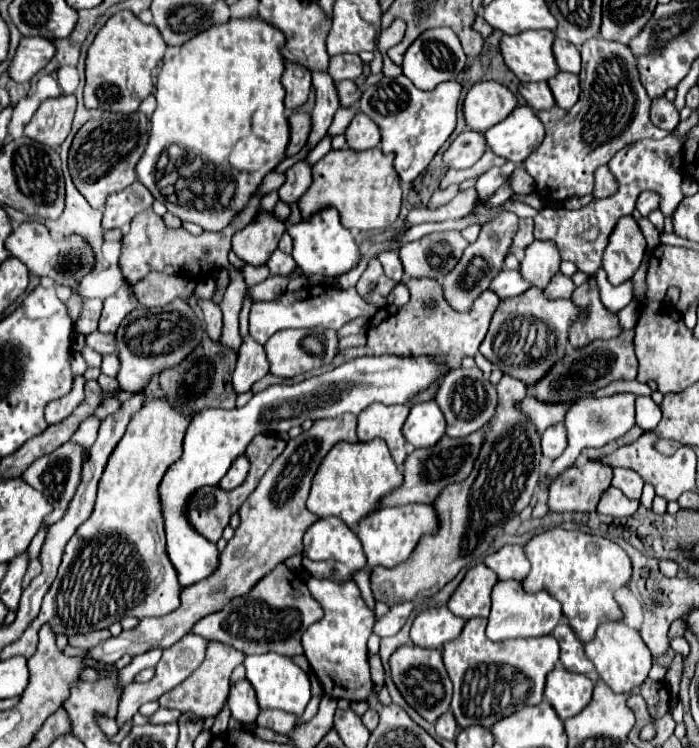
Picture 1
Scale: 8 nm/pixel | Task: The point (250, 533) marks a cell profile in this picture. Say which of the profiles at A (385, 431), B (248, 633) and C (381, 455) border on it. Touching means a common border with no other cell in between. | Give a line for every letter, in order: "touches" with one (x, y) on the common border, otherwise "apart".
A: touches (356, 428)
B: touches (234, 598)
C: touches (316, 472)

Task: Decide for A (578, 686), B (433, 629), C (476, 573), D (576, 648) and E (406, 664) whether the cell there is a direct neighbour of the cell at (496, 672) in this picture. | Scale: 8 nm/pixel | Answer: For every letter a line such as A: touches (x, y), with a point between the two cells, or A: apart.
A: touches (546, 678)
B: touches (457, 637)
C: touches (477, 616)
D: touches (559, 647)
E: touches (448, 677)

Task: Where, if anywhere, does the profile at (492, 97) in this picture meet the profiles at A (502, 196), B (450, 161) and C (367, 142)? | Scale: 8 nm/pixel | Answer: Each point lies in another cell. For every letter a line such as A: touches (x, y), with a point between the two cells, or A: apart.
A: apart
B: touches (475, 130)
C: apart

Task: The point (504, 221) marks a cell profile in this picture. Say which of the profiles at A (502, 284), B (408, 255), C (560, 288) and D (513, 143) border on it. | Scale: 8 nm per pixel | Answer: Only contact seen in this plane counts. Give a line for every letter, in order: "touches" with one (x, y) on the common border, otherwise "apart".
A: touches (495, 277)
B: touches (456, 262)
C: apart
D: apart

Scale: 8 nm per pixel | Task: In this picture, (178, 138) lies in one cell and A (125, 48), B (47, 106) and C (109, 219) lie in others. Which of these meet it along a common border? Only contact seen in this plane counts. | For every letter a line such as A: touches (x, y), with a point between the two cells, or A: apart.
A: touches (154, 82)
B: apart
C: touches (147, 189)

